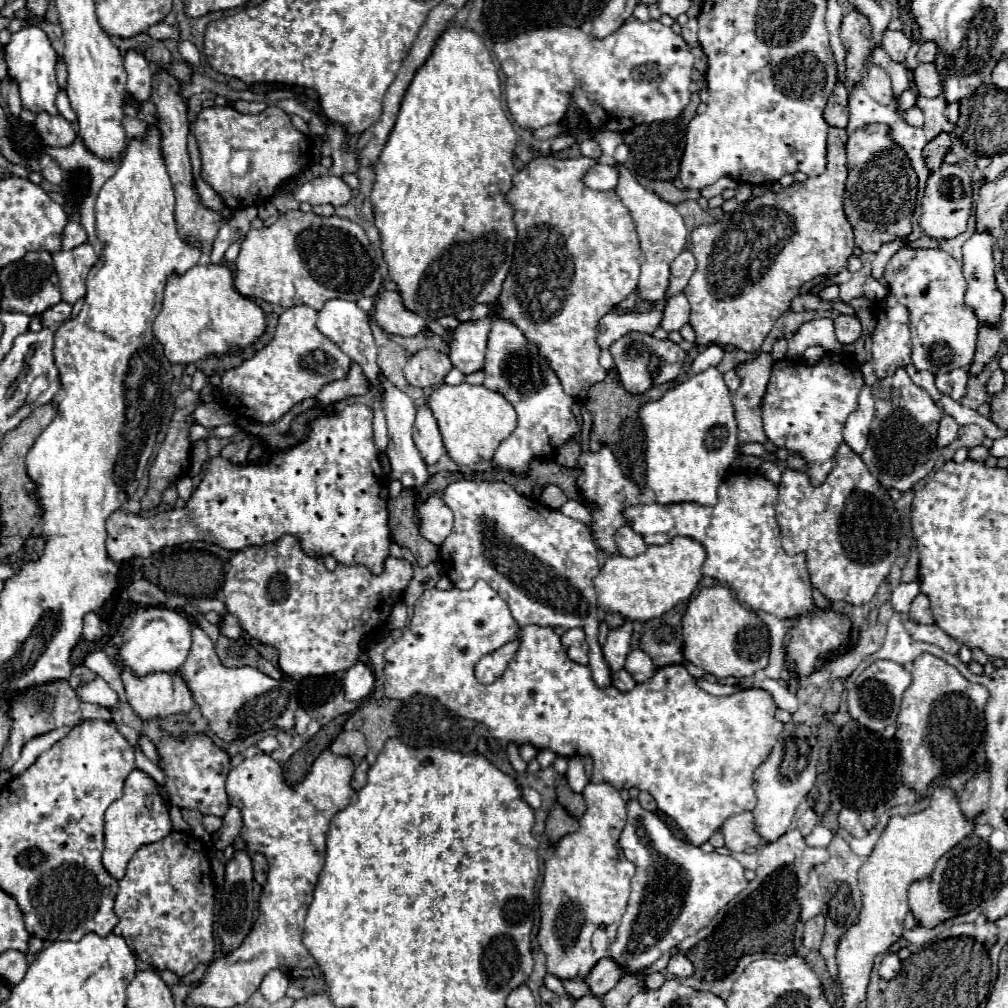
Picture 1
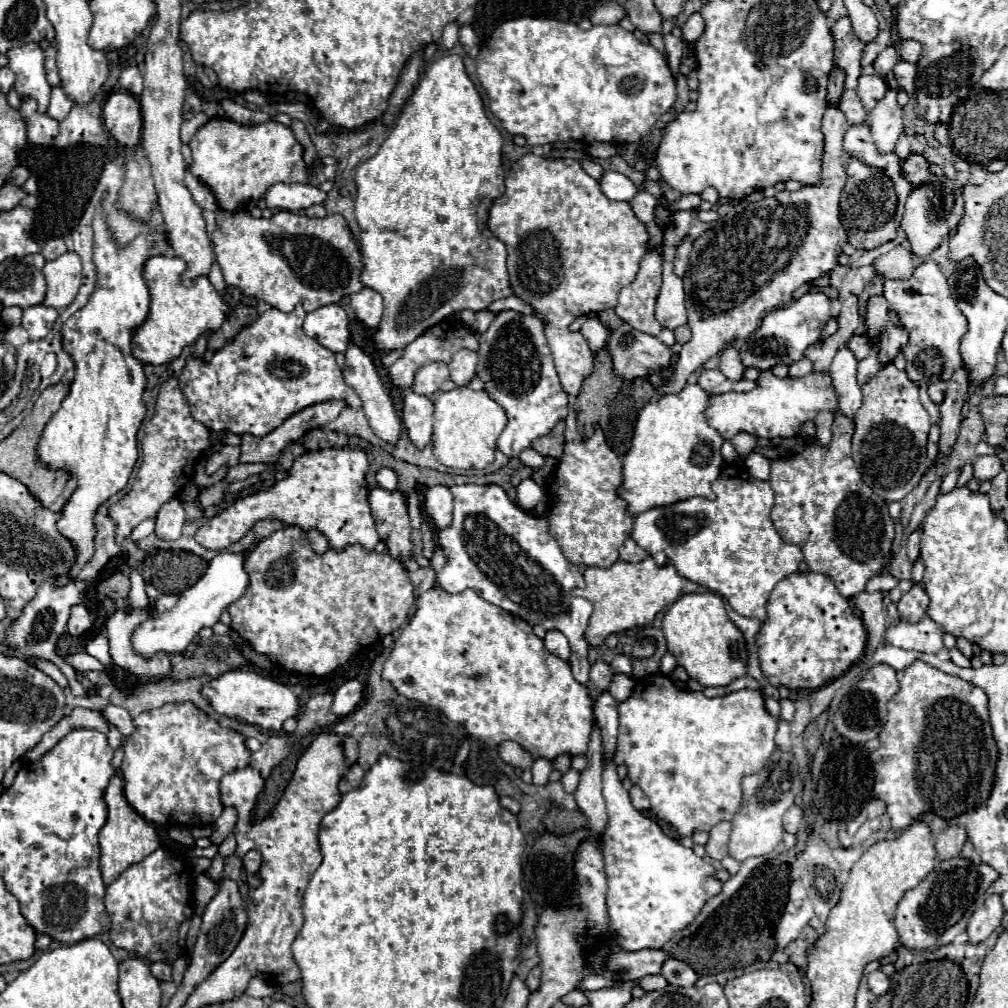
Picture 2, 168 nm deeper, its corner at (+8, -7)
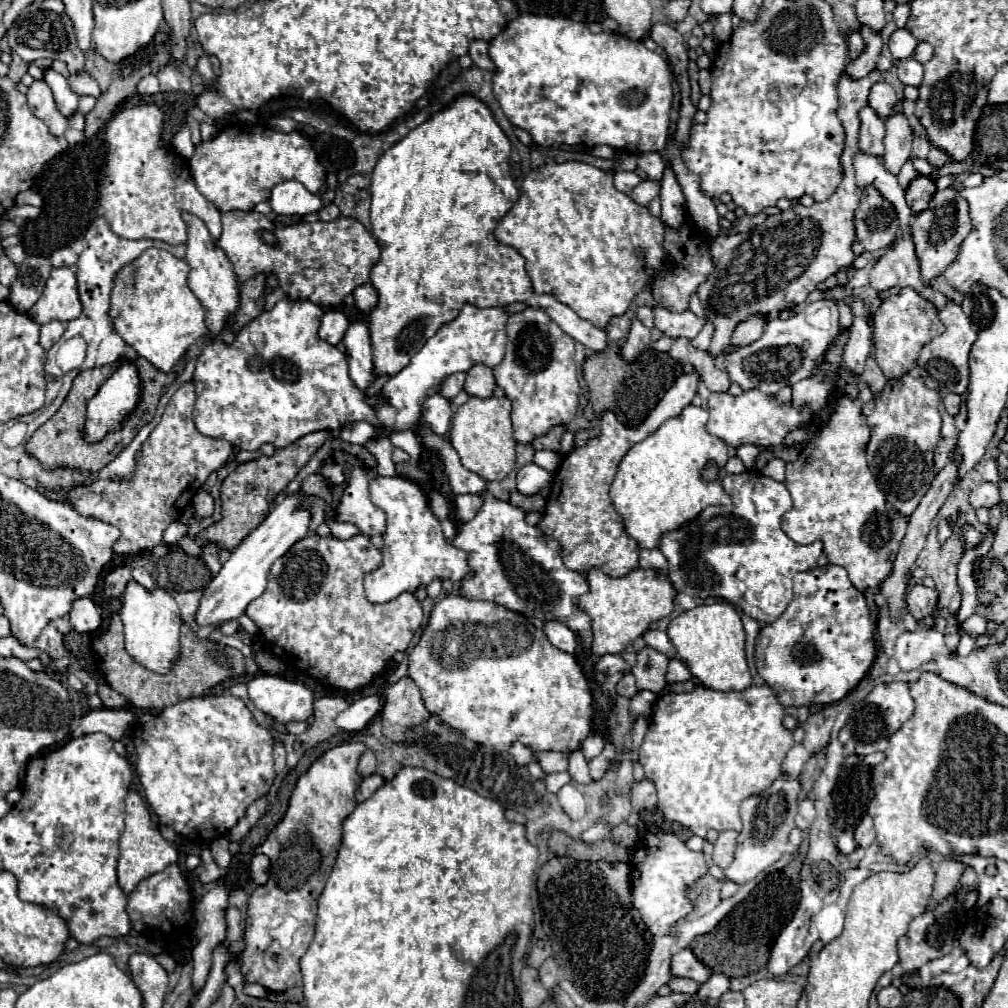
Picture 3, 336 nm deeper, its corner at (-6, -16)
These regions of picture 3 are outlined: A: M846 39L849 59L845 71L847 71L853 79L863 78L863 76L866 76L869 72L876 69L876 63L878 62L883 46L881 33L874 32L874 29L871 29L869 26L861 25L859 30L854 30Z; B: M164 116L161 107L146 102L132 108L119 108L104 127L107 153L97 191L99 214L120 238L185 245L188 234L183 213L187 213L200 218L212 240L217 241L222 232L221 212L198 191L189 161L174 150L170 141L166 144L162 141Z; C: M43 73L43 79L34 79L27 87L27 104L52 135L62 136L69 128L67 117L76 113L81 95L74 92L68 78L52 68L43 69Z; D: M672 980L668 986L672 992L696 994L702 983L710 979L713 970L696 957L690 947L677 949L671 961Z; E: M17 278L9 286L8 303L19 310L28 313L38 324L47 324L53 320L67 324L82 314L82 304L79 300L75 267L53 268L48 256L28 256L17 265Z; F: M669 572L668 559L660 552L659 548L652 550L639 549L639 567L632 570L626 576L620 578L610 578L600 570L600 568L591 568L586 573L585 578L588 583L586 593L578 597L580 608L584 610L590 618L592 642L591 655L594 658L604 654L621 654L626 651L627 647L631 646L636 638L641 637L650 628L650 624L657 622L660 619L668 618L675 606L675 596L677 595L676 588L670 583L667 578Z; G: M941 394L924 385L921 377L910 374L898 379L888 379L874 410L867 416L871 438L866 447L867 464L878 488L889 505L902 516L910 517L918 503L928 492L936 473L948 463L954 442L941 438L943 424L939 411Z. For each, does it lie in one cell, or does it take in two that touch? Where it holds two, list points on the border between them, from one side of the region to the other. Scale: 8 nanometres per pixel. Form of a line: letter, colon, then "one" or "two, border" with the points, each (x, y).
A: two, border (857, 30), (864, 44), (859, 56), (848, 60)
B: one
C: two, border (43, 78), (53, 94), (55, 106), (66, 117)
D: two, border (673, 977), (690, 977), (701, 984)
E: two, border (53, 268), (47, 277), (39, 298), (29, 308), (28, 312)
F: two, border (639, 567), (651, 568), (666, 575)
G: two, border (941, 439), (935, 444), (933, 449), (933, 469), (936, 472)

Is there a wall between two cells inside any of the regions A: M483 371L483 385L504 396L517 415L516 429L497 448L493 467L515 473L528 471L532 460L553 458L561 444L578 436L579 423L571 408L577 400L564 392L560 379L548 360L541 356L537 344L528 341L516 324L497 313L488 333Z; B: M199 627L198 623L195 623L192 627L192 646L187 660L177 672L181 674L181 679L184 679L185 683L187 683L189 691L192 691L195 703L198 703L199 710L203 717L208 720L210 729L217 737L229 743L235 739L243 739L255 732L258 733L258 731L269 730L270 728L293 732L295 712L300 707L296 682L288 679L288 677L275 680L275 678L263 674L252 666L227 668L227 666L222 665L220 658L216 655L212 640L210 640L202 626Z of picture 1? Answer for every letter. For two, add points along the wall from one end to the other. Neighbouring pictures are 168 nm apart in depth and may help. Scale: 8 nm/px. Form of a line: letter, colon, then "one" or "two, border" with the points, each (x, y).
A: one
B: one

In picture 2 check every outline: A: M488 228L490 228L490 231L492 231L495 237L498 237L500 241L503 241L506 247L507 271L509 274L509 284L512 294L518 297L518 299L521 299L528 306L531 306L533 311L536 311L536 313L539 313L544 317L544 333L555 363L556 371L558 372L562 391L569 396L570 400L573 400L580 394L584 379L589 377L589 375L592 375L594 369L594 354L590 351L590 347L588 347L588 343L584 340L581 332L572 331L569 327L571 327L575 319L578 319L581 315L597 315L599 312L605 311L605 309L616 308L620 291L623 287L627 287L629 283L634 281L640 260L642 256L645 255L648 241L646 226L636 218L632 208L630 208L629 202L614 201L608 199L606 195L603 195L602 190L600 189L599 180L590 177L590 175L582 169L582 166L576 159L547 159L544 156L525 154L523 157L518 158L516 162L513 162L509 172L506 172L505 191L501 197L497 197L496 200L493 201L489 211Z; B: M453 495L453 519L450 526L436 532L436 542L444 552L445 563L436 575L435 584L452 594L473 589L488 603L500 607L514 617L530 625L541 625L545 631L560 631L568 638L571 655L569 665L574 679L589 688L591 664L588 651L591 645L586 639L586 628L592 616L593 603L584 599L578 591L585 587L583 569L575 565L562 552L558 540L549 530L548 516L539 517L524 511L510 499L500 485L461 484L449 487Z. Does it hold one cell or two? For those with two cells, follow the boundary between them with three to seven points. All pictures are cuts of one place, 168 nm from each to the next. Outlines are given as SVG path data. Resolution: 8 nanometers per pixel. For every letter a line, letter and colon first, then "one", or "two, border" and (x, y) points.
A: one
B: one

